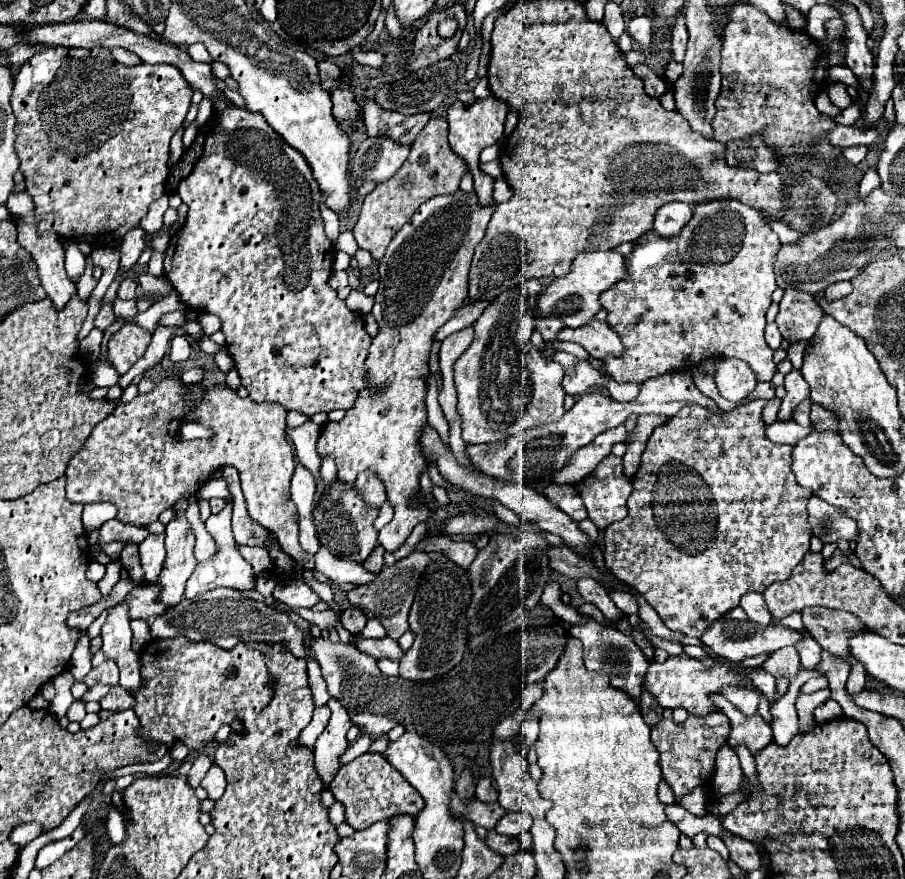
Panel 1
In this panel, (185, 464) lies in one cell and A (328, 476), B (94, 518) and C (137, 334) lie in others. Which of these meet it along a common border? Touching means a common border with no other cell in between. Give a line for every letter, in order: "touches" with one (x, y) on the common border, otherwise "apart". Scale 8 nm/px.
A: apart
B: touches (105, 501)
C: apart

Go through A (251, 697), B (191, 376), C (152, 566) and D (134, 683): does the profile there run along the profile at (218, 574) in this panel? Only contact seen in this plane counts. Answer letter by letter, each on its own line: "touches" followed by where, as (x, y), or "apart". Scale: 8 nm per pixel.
A: apart
B: apart
C: apart
D: apart

